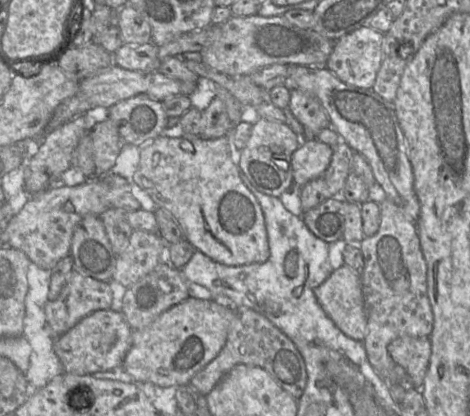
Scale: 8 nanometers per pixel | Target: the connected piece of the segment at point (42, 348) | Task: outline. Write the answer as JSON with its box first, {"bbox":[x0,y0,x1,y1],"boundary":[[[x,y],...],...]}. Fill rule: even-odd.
{"bbox":[21,262,64,399],"boundary":[[[33,262],[29,263],[27,270],[28,291],[24,301],[25,315],[23,319],[23,332],[21,334],[27,339],[31,346],[29,367],[25,374],[27,381],[26,399],[44,387],[55,376],[64,373],[63,366],[53,349],[55,338],[52,336],[44,309],[48,301],[50,276],[51,270],[40,268]]]}

